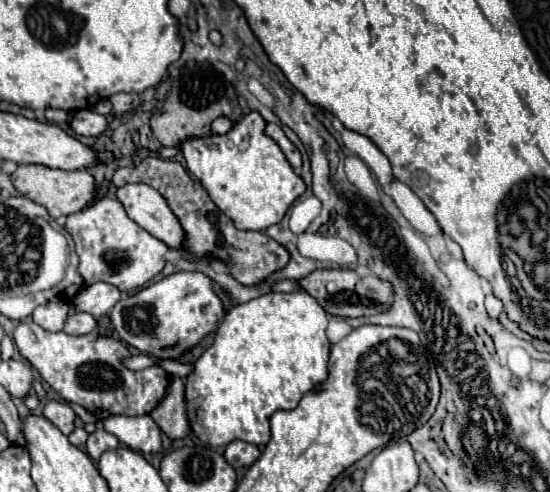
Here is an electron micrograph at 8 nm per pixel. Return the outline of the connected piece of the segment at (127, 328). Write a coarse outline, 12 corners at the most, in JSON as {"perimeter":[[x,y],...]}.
{"perimeter":[[200,272],[120,300],[110,322],[156,358],[216,332],[222,300]]}

